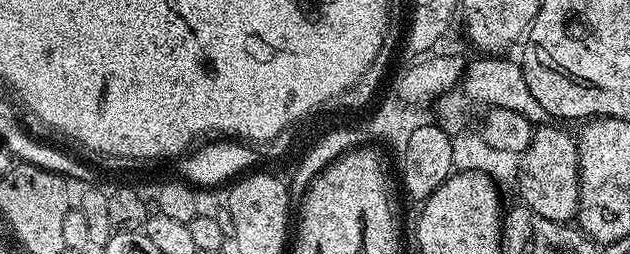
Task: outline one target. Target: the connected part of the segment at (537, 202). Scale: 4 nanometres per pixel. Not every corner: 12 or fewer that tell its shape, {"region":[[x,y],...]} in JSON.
{"region":[[541,125],[520,157],[519,199],[568,223],[580,207],[580,146]]}

